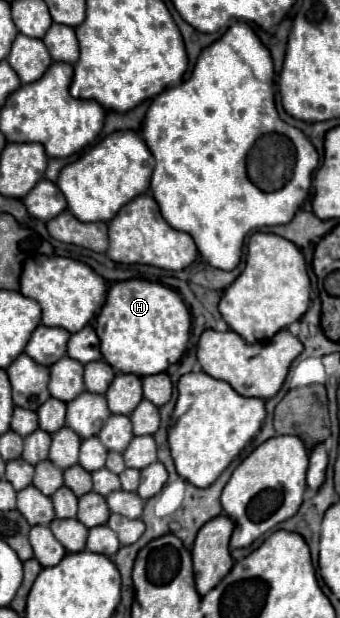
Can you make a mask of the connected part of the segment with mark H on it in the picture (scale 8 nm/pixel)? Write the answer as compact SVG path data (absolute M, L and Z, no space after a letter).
M128 279L110 286L94 329L100 337L100 351L116 373L146 377L181 360L189 342L190 323L190 311L176 289L146 279Z

